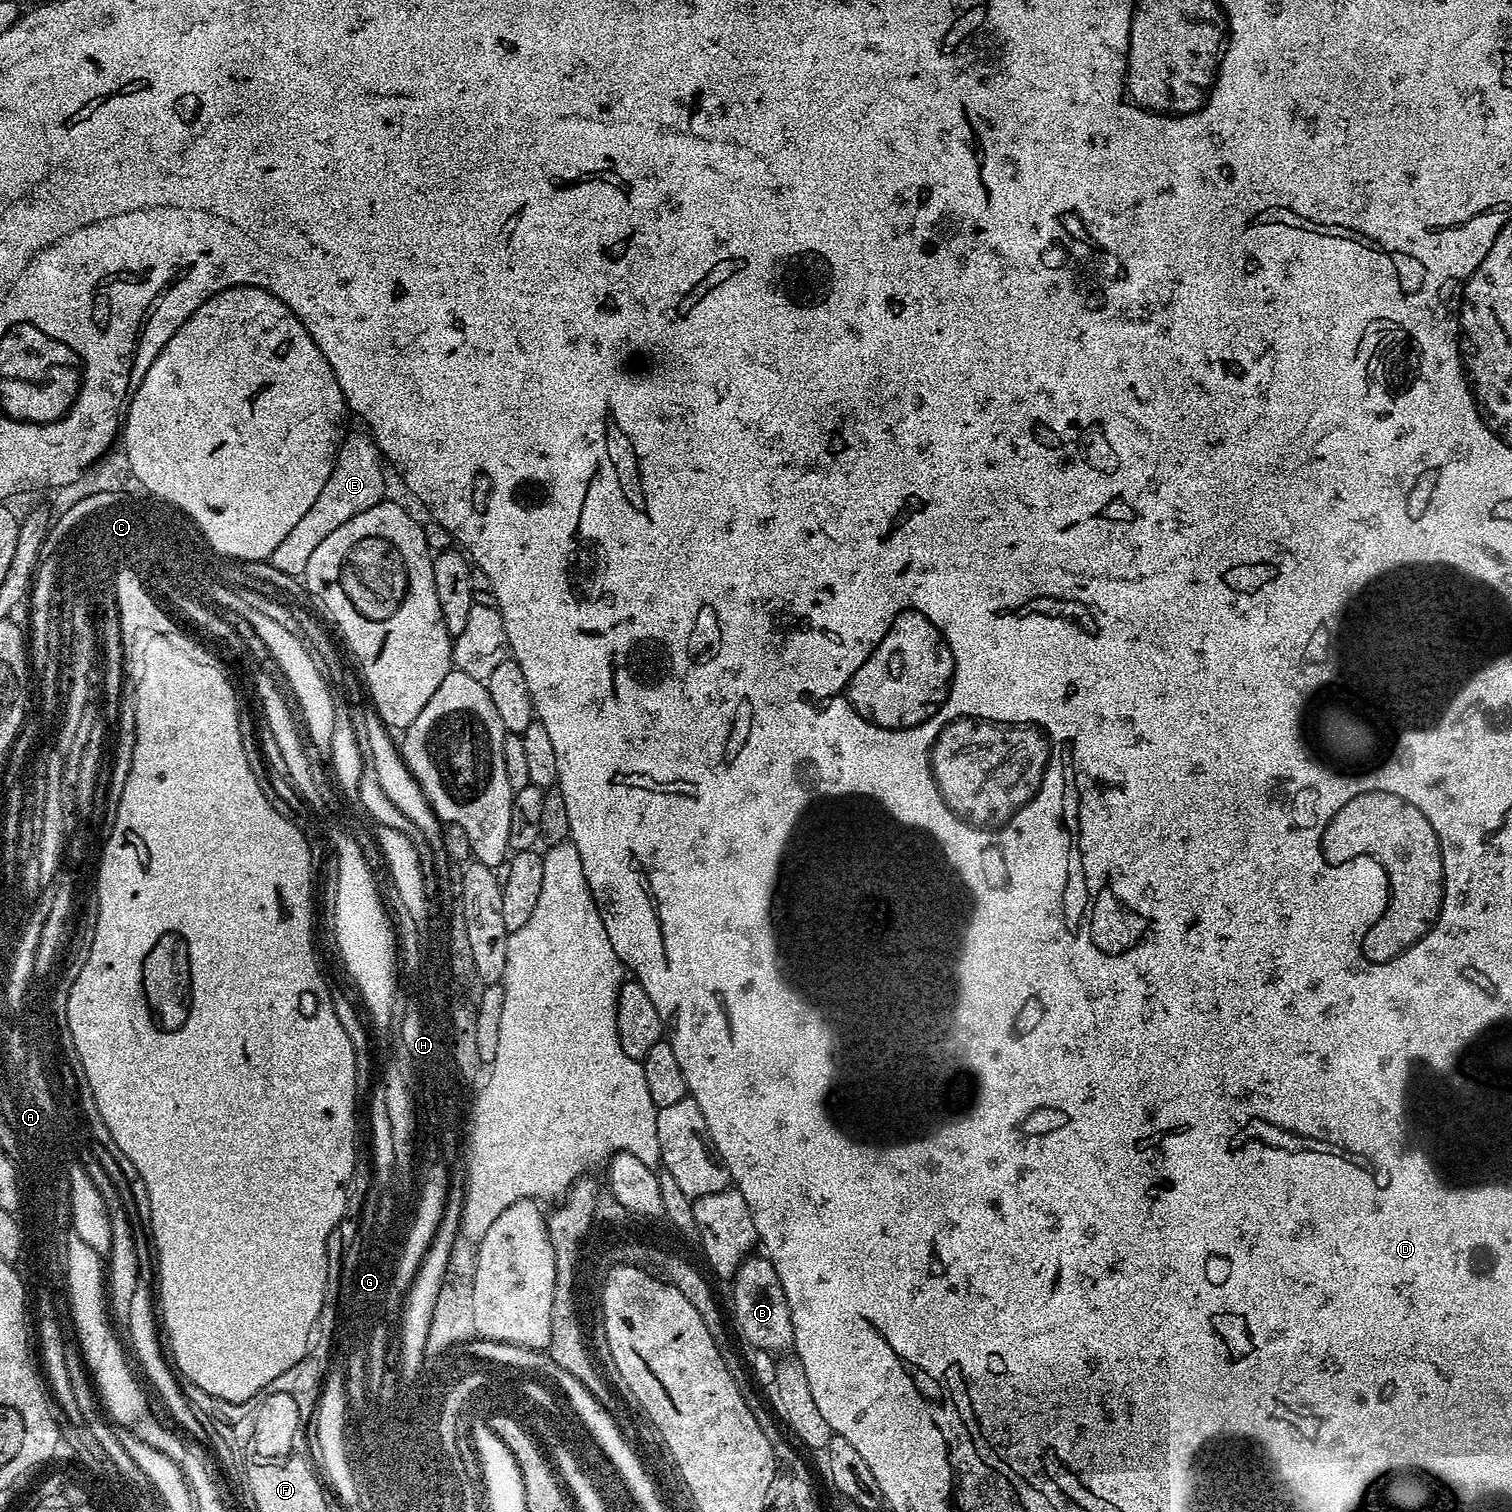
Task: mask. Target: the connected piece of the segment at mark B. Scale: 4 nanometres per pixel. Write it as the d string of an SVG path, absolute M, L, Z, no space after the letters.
M753 1254L743 1260L738 1270L730 1278L732 1284L732 1312L736 1315L736 1328L756 1348L764 1352L784 1352L793 1347L794 1330L790 1322L790 1306L786 1302L786 1294L782 1290L782 1282L774 1270L774 1266L763 1255Z

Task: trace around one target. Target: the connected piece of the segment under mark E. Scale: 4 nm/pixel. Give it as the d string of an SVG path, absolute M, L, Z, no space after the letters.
M345 435L340 443L340 449L334 462L334 470L330 470L330 478L326 478L326 486L318 493L318 499L314 506L306 510L306 514L292 527L290 534L278 542L277 548L272 552L270 565L282 574L293 578L303 577L306 570L306 562L310 562L310 554L324 541L327 536L334 534L338 526L343 526L354 518L354 514L362 514L362 510L370 510L370 506L379 504L385 499L384 492L384 468L386 461L380 455L378 446L372 440L371 435L364 436Z

